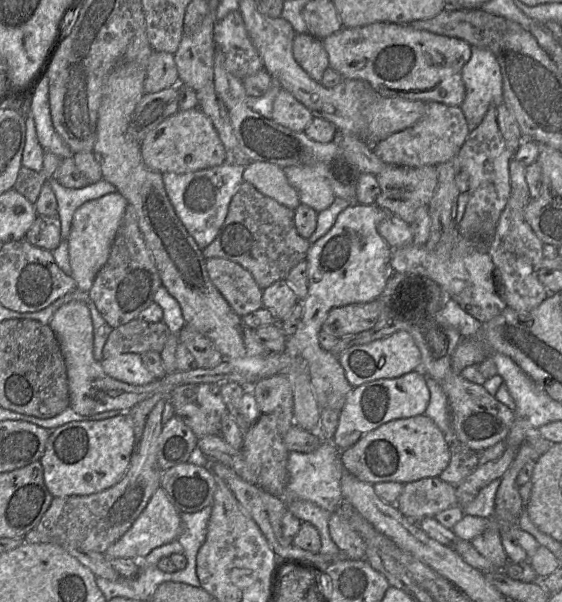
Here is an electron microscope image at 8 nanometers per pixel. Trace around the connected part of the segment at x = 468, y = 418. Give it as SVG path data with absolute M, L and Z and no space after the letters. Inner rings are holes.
M394 271L380 297L384 310L374 327L340 339L330 352L339 357L353 346L383 339L397 331L407 331L420 350L421 370L426 376L440 383L449 400L452 426L457 440L480 453L506 438L515 415L509 407L492 396L483 385L473 383L452 370L452 354L461 342L462 336L453 328L441 327L434 319L434 314L446 298L440 285L429 277Z

